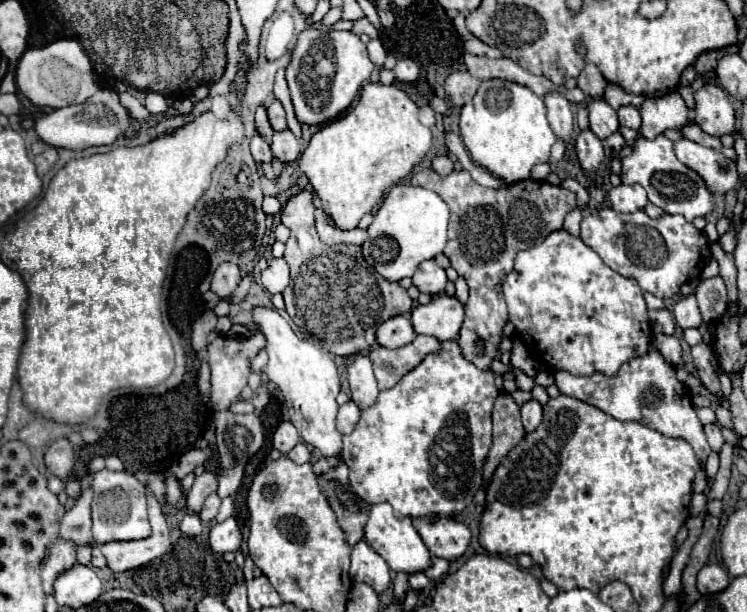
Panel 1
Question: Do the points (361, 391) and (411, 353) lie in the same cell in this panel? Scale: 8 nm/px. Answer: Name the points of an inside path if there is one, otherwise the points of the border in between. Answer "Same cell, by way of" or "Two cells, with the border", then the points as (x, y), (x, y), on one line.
Two cells, with the border (367, 353), (367, 355), (370, 357), (370, 360), (372, 361), (374, 376), (376, 377), (379, 391)

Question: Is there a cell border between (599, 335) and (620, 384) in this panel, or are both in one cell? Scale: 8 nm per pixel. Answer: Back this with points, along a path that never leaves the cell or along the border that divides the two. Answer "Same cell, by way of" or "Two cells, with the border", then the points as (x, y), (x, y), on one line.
Two cells, with the border (553, 373), (565, 370), (578, 376), (591, 376), (595, 373), (602, 373), (612, 377), (620, 371), (620, 368), (628, 360), (645, 356), (652, 346)

